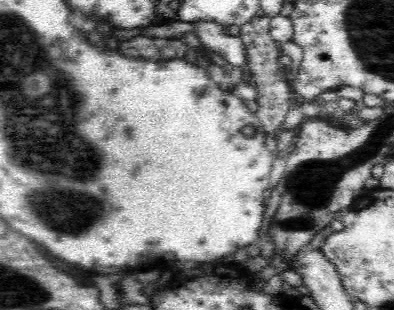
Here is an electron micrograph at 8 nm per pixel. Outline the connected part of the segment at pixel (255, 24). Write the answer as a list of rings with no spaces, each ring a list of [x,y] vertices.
[[[255,16],[252,20],[244,23],[240,28],[238,37],[242,39],[244,43],[244,51],[248,62],[244,66],[245,79],[256,87],[256,102],[259,107],[255,114],[262,122],[262,128],[265,134],[277,136],[279,127],[290,107],[294,103],[294,91],[291,88],[291,82],[285,80],[278,74],[280,72],[280,66],[278,66],[278,58],[281,57],[282,51],[280,43],[274,38],[269,31],[270,17]]]

